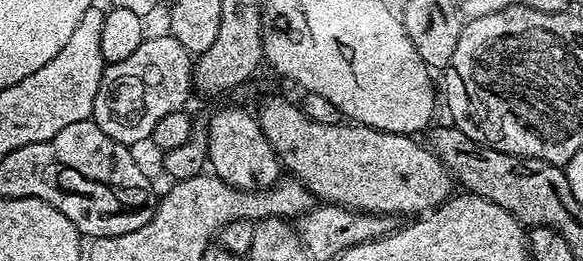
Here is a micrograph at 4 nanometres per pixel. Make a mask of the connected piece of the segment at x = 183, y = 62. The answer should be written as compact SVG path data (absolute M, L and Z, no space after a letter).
M170 34L150 35L123 62L105 65L105 73L99 82L99 94L95 94L93 123L117 144L134 146L140 140L148 141L155 130L155 122L172 112L186 107L189 92L194 91L191 53Z

